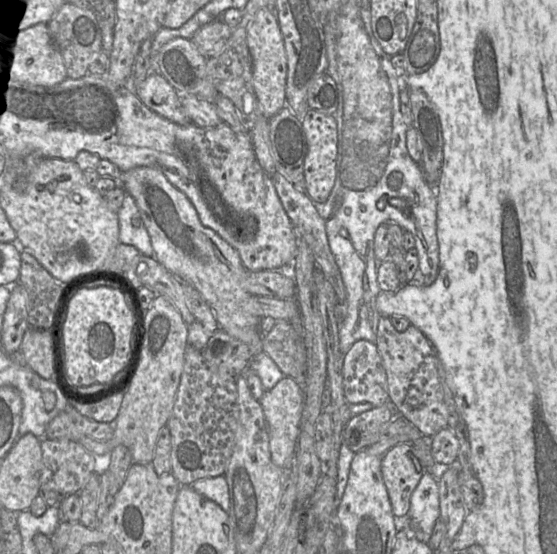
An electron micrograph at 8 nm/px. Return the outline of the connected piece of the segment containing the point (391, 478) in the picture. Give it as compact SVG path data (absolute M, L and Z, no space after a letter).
M398 444L381 457L381 472L394 516L408 516L412 493L427 473L412 444Z

